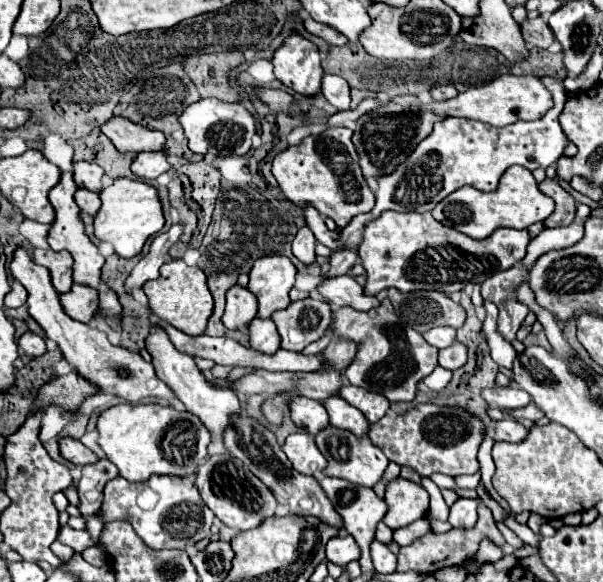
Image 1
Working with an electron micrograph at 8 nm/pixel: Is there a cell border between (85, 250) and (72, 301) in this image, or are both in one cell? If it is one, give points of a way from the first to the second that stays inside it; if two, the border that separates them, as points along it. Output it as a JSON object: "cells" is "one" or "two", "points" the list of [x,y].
{"cells":"two","points":[[74,283],[84,284],[93,287],[95,288],[95,290],[99,291],[99,314]]}

